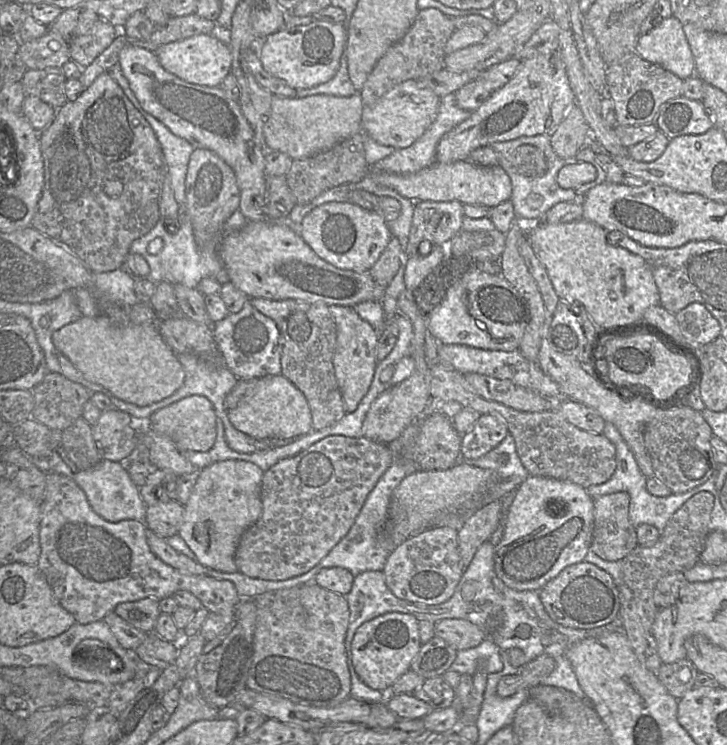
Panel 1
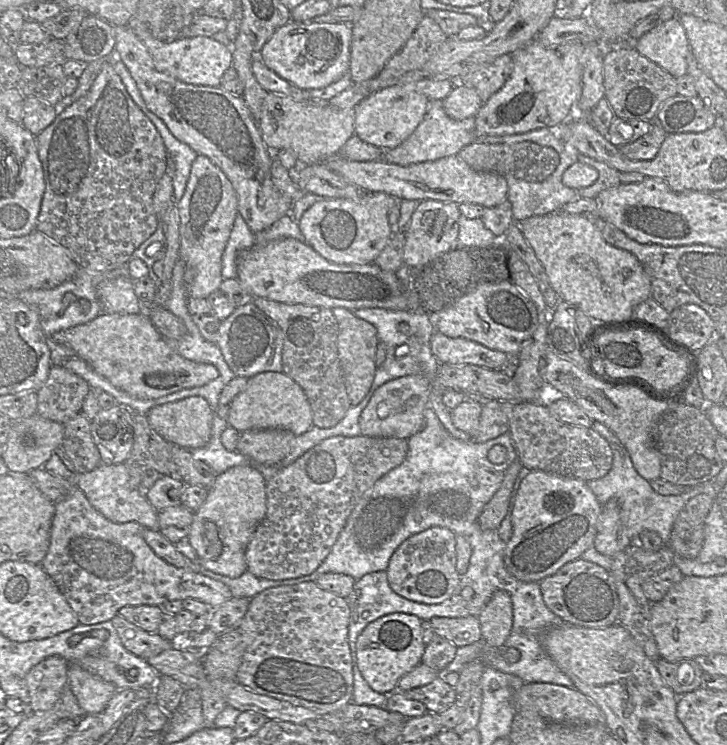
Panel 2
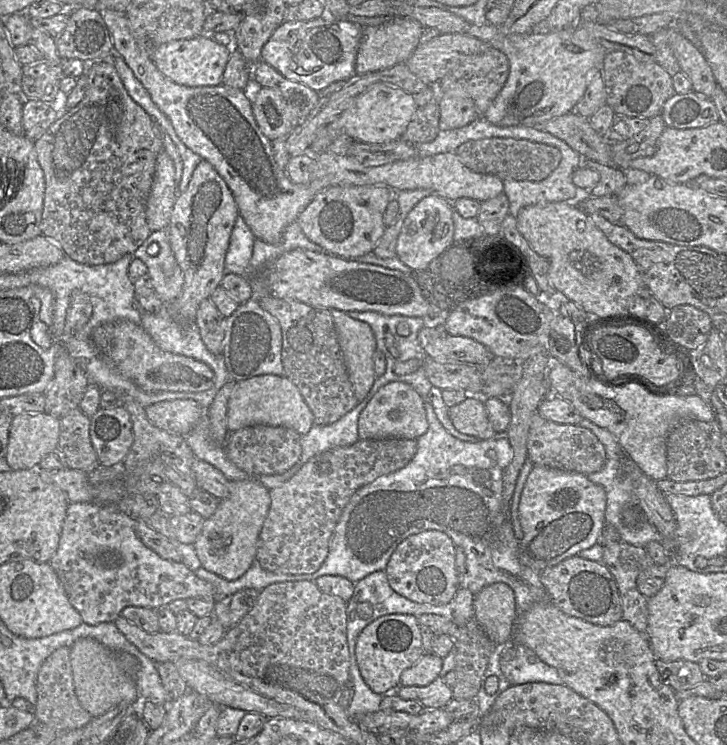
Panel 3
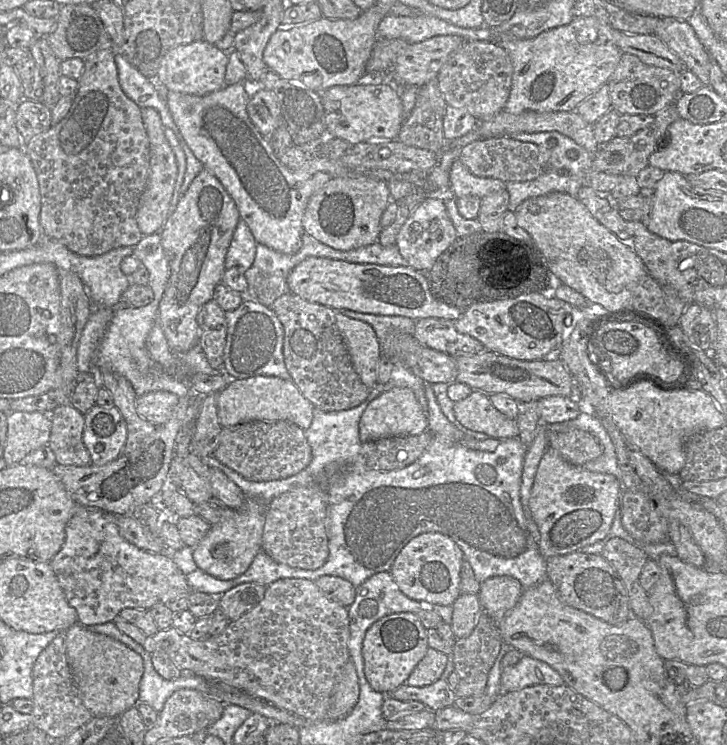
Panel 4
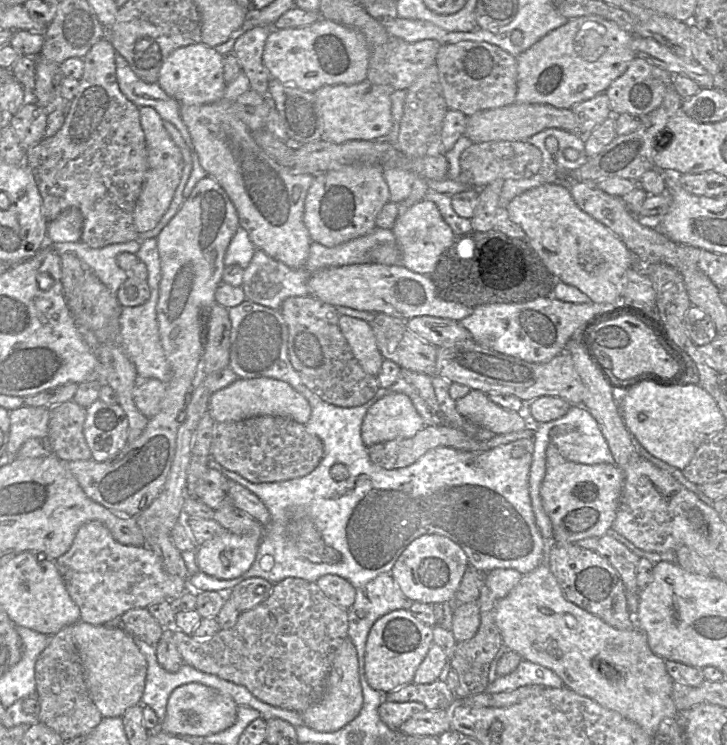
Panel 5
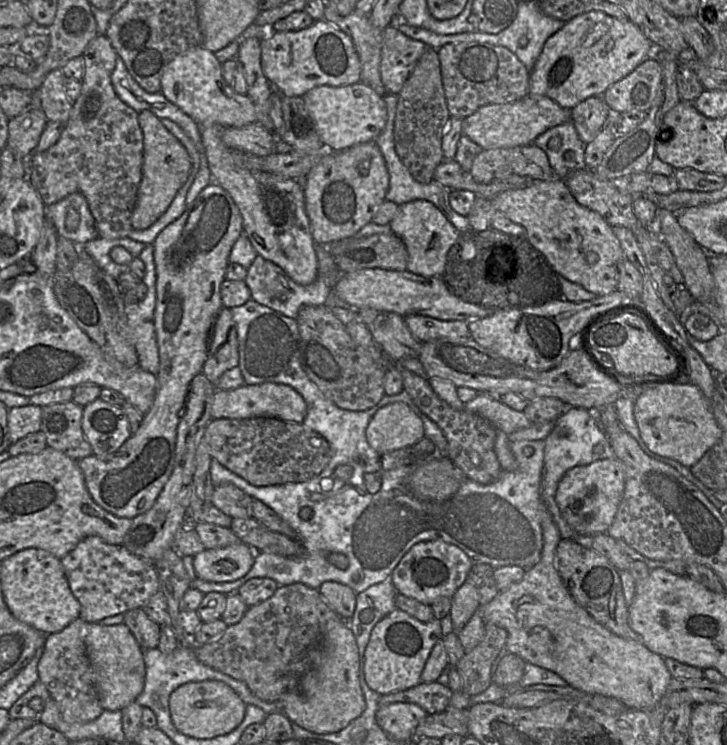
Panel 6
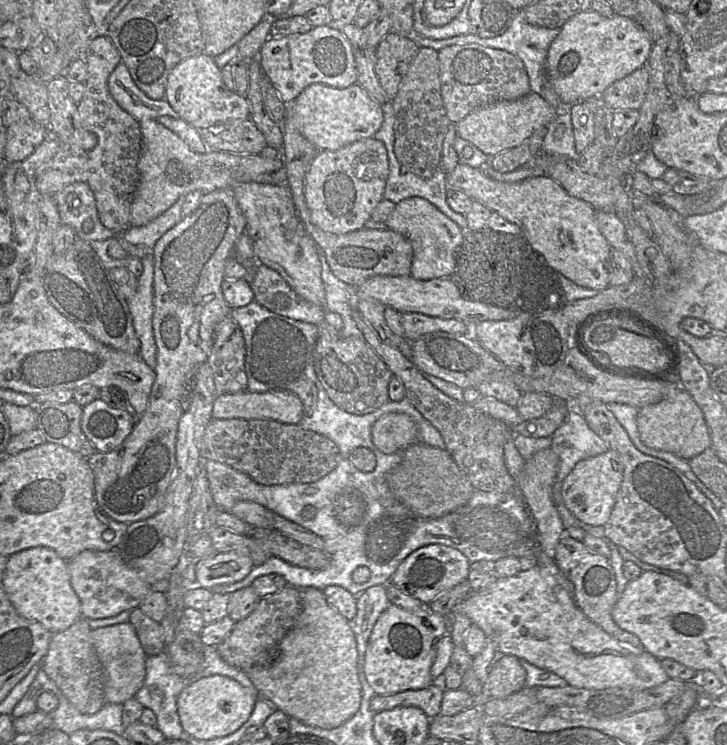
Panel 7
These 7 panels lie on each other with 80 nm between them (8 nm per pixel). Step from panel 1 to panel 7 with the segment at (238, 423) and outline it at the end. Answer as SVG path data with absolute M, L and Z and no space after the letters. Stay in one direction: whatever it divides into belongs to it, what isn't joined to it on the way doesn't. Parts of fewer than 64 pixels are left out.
M287 391L225 392L216 397L212 417L269 419L285 424L299 424L303 417L303 404L297 395Z

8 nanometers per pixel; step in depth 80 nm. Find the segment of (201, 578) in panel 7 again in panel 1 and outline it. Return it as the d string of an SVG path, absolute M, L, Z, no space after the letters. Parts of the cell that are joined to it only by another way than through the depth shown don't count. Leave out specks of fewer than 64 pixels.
M243 460L215 462L198 471L178 534L201 565L216 571L235 573L234 556L244 531L261 516L261 482L263 471Z

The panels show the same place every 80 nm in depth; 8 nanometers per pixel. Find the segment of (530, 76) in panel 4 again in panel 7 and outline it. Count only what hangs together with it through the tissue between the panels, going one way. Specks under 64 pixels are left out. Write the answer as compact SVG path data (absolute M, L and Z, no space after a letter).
M583 11L570 17L549 46L545 72L547 80L565 104L583 102L601 95L614 82L643 66L654 42L634 20L615 14L606 17L596 11Z

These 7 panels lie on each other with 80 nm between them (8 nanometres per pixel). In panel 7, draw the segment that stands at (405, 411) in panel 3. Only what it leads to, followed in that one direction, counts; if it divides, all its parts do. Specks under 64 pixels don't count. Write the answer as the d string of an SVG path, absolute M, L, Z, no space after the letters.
M387 413L374 423L371 435L374 445L380 452L395 454L416 443L418 428L407 414Z

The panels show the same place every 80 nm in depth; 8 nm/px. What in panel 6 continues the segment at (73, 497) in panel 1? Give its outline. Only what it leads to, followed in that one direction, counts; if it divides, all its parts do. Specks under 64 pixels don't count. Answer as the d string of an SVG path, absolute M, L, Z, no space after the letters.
M88 536L61 558L71 592L81 606L80 618L87 623L129 610L143 608L160 591L158 572L153 562L132 554L123 545L106 543L99 536Z

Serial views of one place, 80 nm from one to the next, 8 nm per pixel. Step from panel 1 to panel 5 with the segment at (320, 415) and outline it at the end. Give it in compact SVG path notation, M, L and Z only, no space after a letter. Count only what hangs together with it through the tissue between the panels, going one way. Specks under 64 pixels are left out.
M312 296L287 298L280 307L288 327L289 359L303 384L323 401L337 407L358 407L371 400L380 388L377 376L366 373L355 358L346 338L339 327L339 313L333 305Z

